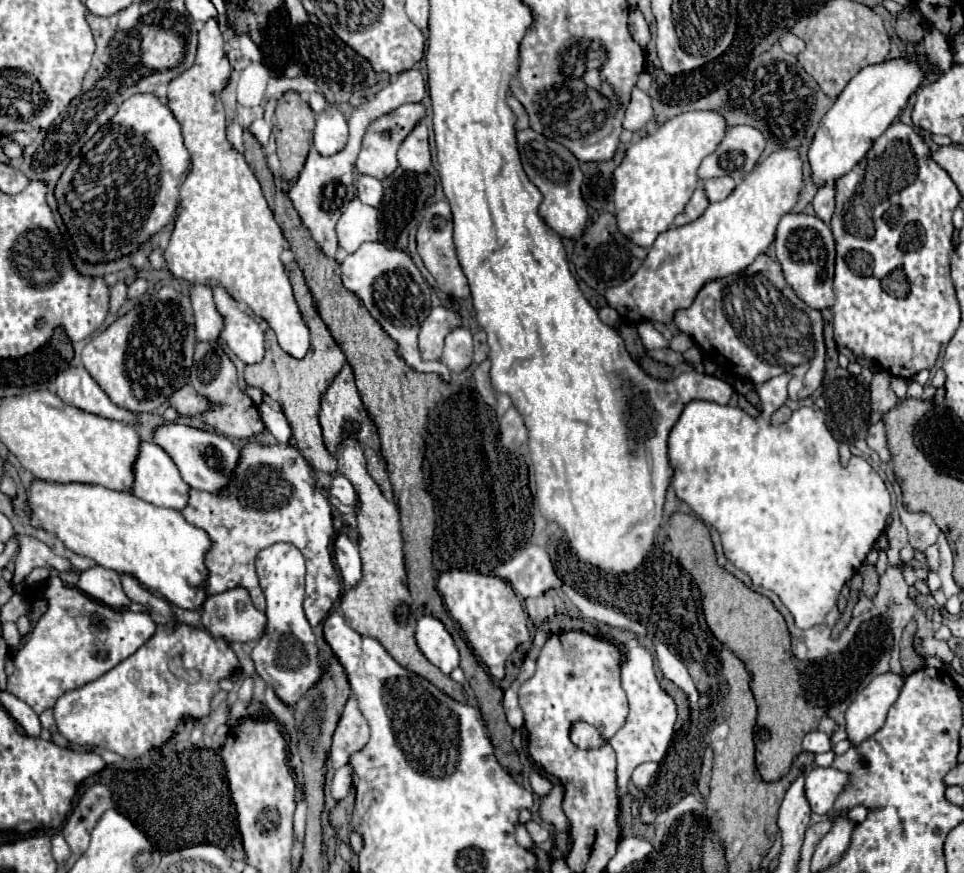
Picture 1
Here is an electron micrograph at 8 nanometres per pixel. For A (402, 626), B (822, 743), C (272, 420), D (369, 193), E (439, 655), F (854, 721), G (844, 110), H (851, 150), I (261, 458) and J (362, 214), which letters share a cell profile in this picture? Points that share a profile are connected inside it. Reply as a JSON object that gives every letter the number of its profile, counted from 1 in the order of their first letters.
{"A":1,"B":2,"C":3,"D":4,"E":5,"F":6,"G":7,"H":7,"I":8,"J":9}

